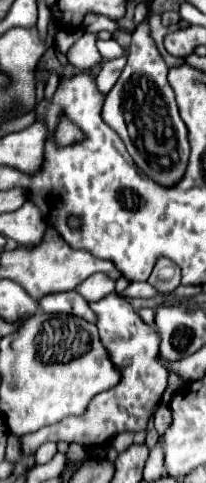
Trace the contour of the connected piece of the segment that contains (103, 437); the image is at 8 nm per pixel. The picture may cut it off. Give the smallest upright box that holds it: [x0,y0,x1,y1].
[21,293,167,455]

